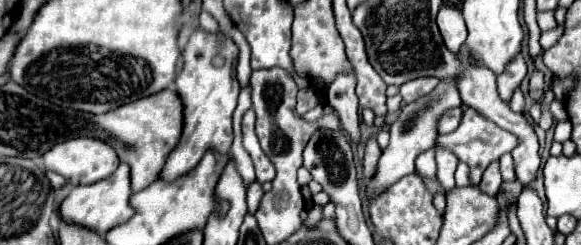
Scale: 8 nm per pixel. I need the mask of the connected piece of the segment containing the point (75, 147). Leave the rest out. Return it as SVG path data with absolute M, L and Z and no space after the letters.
M95 138L67 140L67 142L53 146L49 152L43 154L43 170L61 174L73 186L95 184L103 178L109 178L117 166L119 166L119 158L117 158L115 150L111 150L111 146L107 146L105 142L99 142Z

